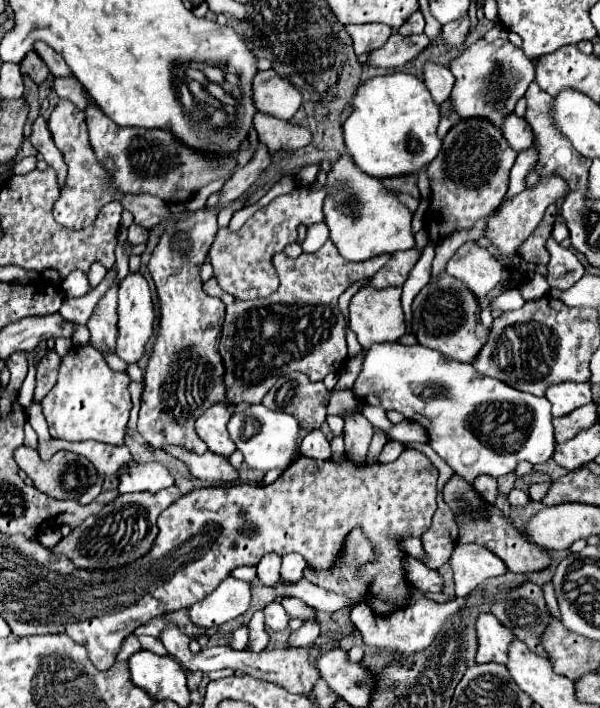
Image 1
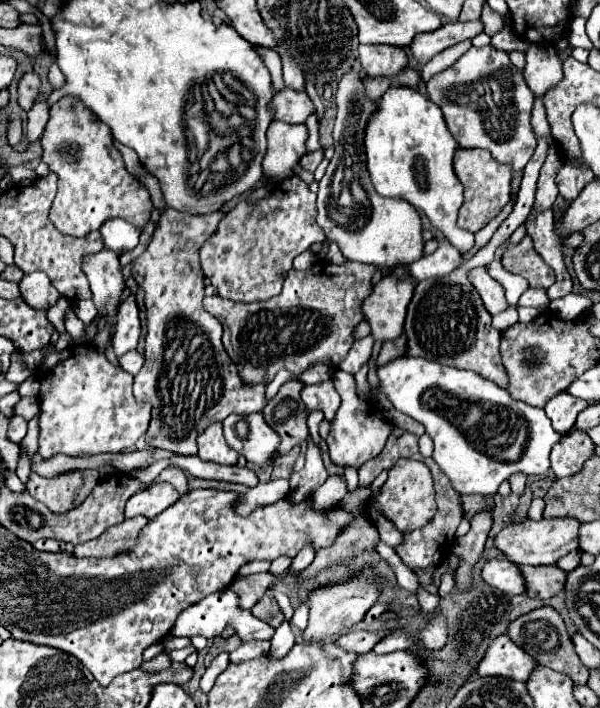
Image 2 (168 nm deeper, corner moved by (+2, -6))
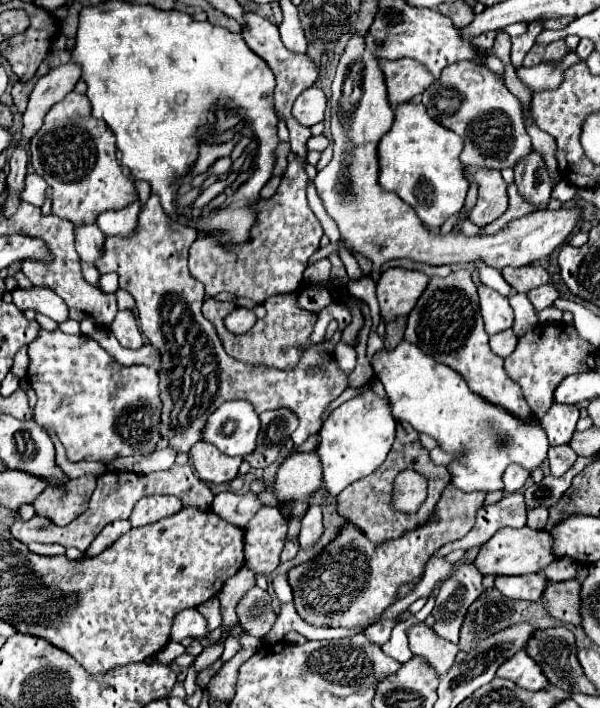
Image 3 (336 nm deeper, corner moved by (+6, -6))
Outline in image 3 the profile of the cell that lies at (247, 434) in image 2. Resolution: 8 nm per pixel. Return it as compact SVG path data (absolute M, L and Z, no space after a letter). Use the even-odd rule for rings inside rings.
M245 399L225 401L213 411L201 431L201 441L215 445L225 455L247 455L257 445L259 415Z

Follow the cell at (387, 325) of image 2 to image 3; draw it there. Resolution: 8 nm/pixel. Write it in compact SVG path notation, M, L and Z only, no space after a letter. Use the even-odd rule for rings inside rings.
M387 269L377 285L377 299L381 305L381 317L391 321L401 315L409 315L421 293L427 289L429 277L411 269Z

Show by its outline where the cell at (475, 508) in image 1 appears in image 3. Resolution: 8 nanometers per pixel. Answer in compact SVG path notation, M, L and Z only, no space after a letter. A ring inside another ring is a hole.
M577 579L561 581L561 583L547 583L545 589L545 609L555 617L569 625L581 625L581 583Z

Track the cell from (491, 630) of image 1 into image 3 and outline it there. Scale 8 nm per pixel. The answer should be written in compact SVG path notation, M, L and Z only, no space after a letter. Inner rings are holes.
M521 651L521 655L515 655L513 659L505 661L497 669L497 677L505 677L505 679L513 681L515 685L529 689L529 691L541 691L549 685L541 667L525 651Z

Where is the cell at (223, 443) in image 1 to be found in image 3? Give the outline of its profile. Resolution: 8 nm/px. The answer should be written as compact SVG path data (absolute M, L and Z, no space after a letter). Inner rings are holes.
M195 443L189 451L189 461L195 473L207 483L229 483L237 477L239 465L243 463L241 457L233 459L221 455L217 447L209 447L209 443Z

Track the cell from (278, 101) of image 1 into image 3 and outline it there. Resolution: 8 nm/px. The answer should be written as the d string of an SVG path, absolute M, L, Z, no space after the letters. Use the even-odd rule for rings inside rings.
M313 85L299 95L299 99L293 105L293 115L301 125L311 127L325 119L325 107L327 107L327 97L323 89Z

